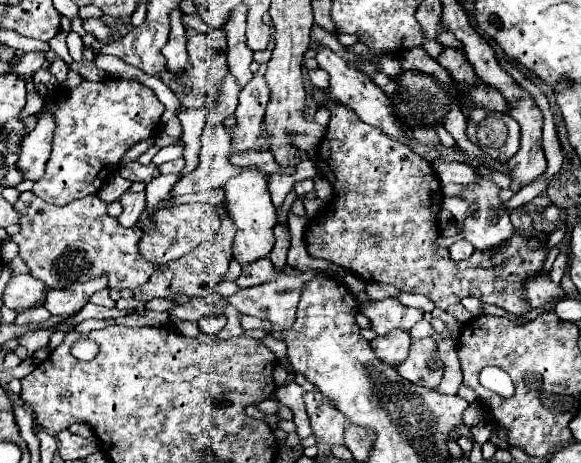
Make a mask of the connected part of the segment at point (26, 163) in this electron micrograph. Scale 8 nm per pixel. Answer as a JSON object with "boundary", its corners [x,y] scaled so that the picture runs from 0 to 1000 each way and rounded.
{"boundary":[[[76,244],[62,279],[38,305],[31,365],[38,365],[41,387],[65,391],[76,378],[79,348],[90,326],[90,279],[93,279],[93,257],[83,244]]]}

